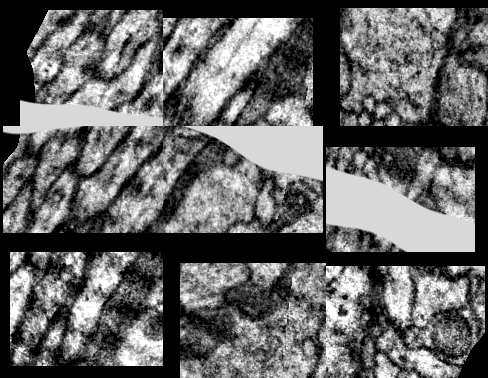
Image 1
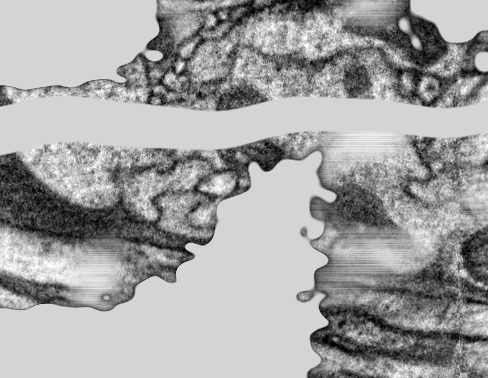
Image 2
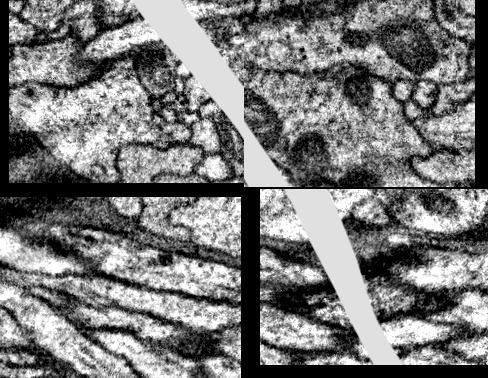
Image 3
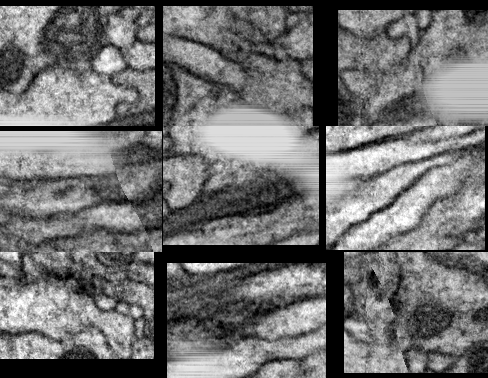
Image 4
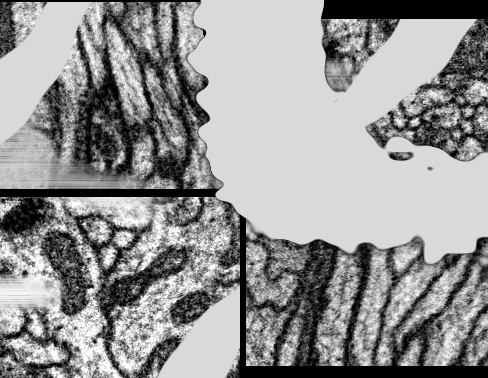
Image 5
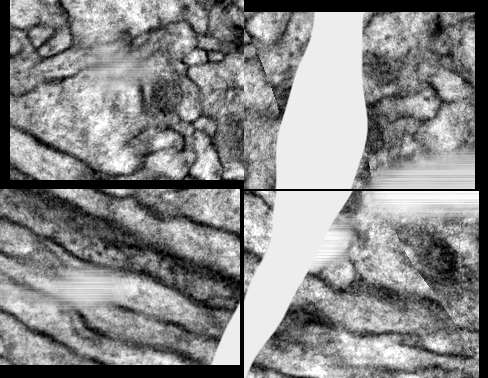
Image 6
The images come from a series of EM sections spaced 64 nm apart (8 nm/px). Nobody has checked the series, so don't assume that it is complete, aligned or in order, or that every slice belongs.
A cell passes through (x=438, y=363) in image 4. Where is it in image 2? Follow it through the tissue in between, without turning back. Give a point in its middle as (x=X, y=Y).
(x=407, y=81)

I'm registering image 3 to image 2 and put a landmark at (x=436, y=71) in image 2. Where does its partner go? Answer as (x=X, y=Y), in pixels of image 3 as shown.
(x=435, y=78)

